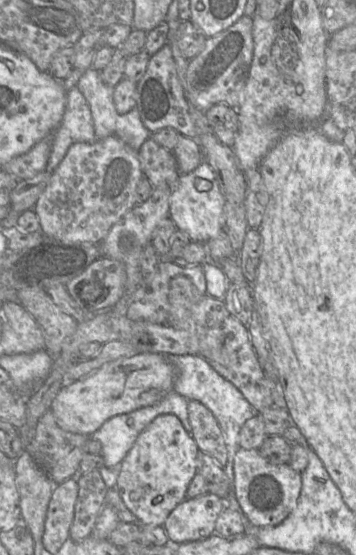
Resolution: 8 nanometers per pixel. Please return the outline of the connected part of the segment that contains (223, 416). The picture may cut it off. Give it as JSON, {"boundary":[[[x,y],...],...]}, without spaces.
{"boundary":[[[166,355],[166,358],[176,372],[173,390],[187,400],[195,400],[202,403],[213,413],[219,423],[227,449],[227,464],[224,472],[229,482],[228,495],[230,496],[231,490],[232,493],[235,493],[234,458],[239,450],[239,432],[243,424],[257,412],[231,382],[216,372],[199,355]]]}

